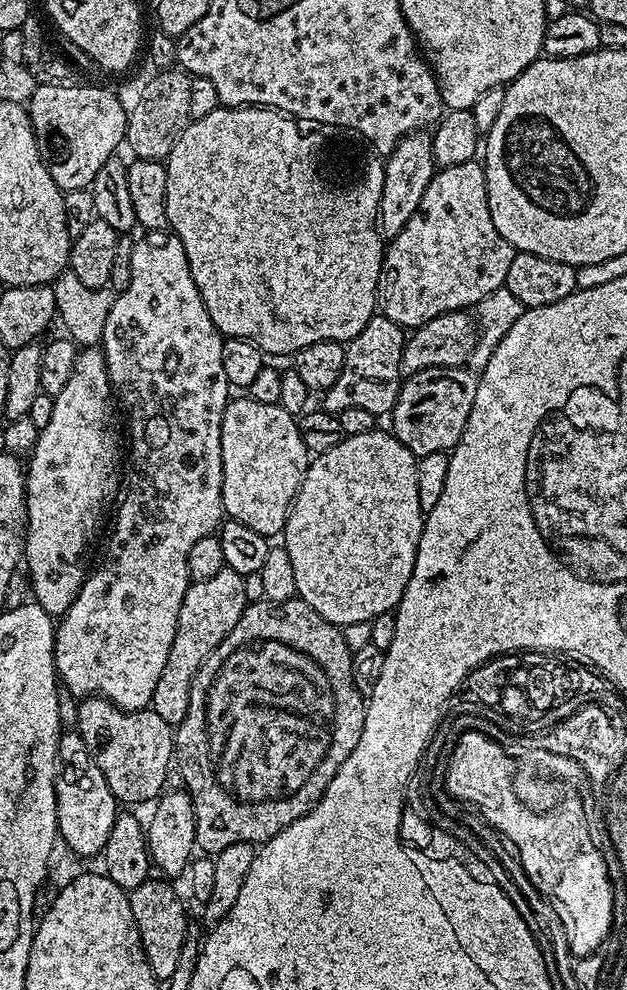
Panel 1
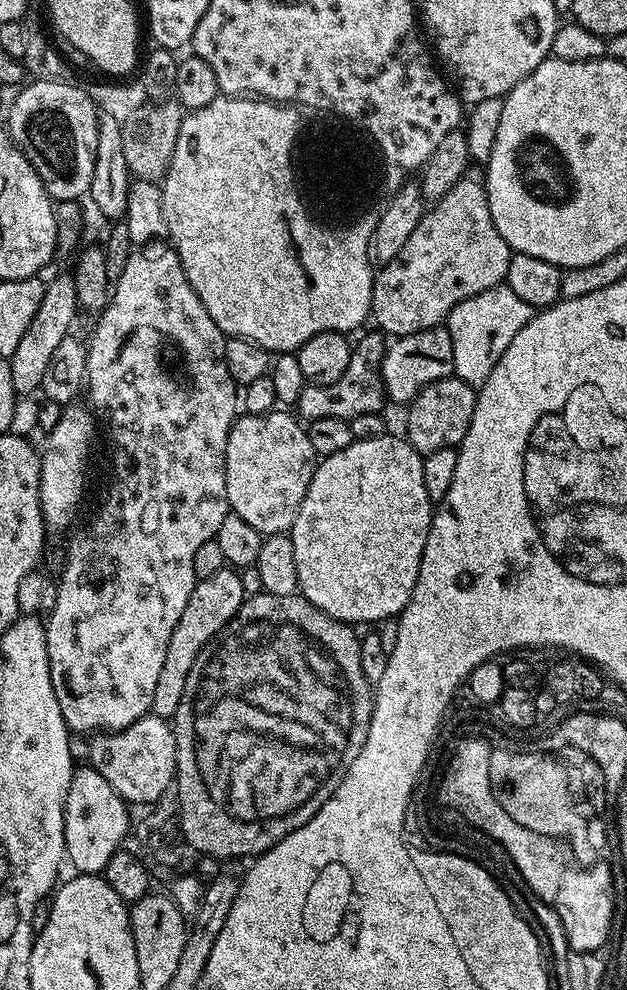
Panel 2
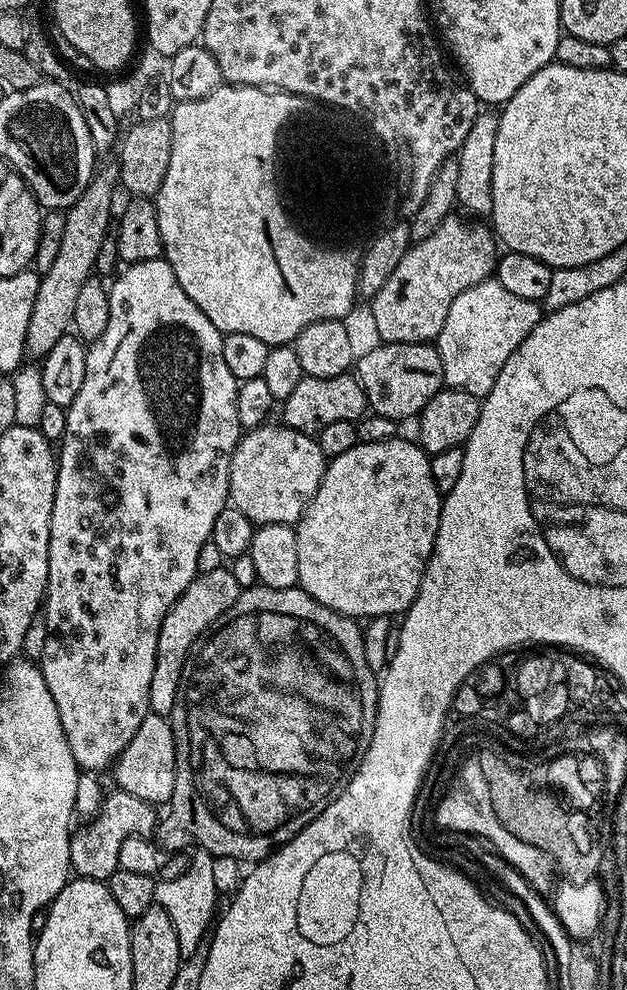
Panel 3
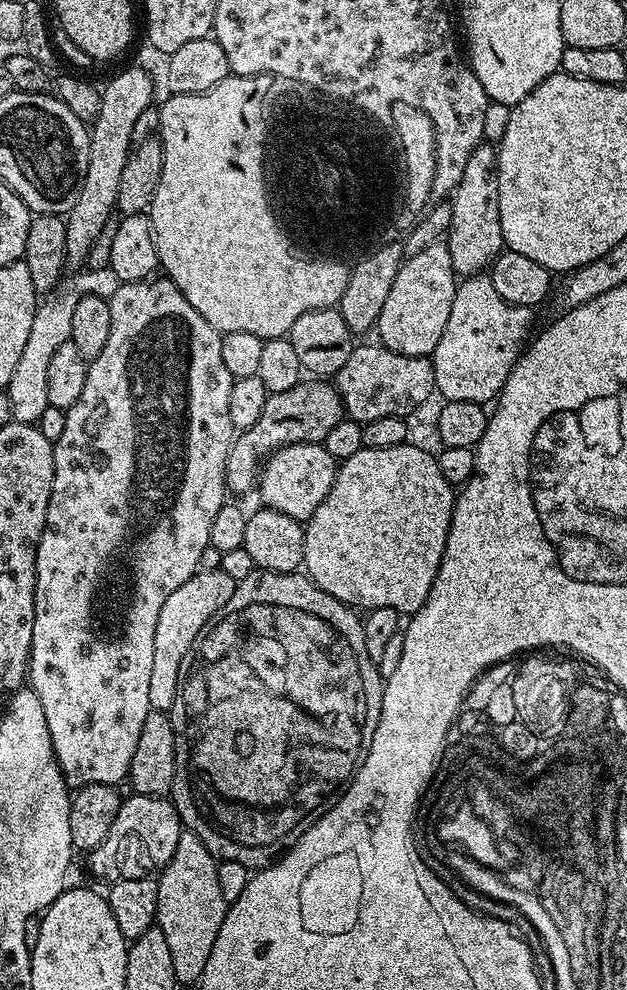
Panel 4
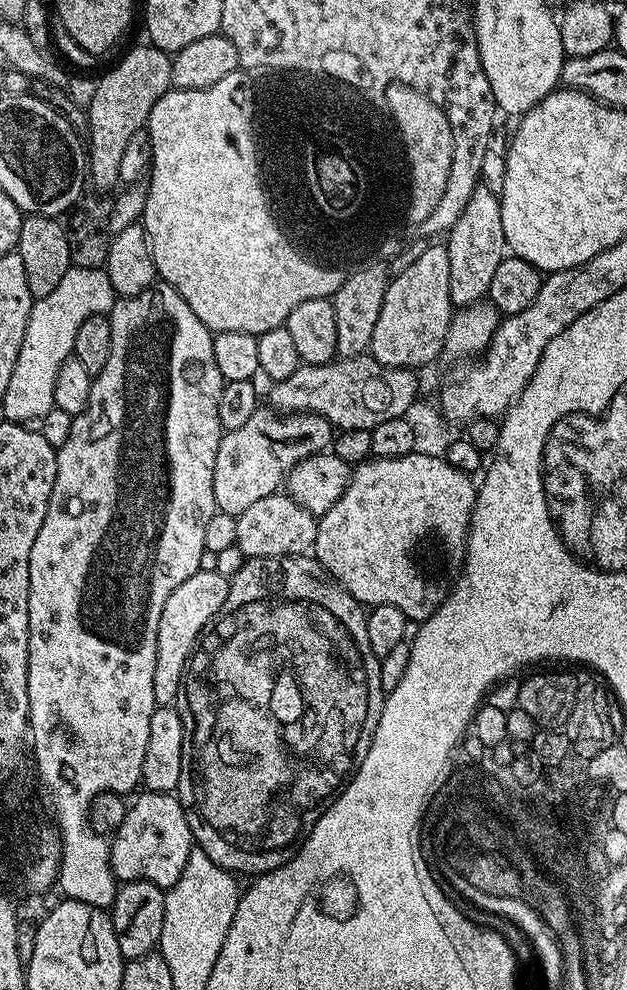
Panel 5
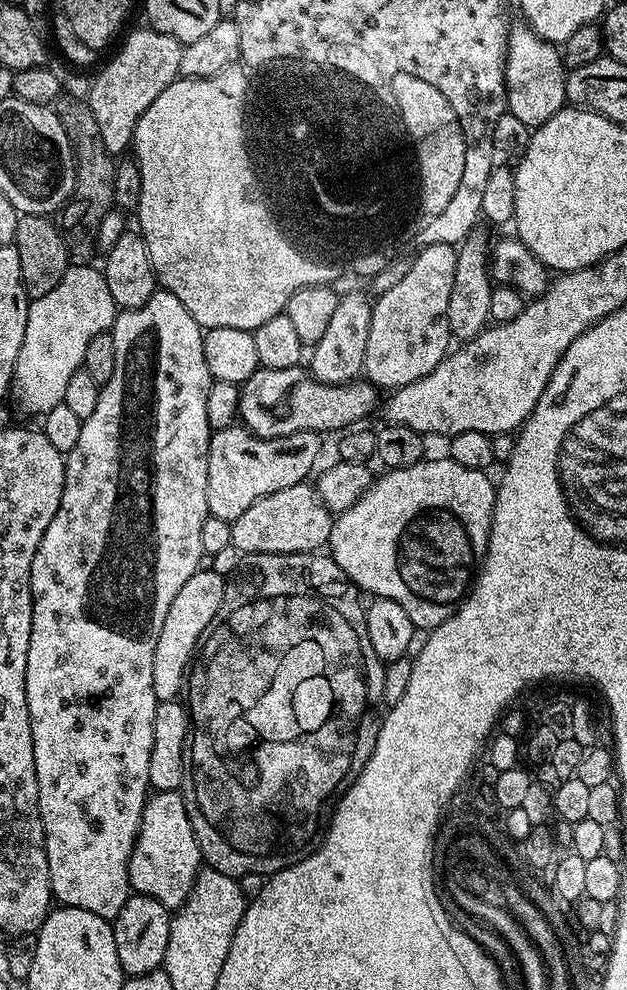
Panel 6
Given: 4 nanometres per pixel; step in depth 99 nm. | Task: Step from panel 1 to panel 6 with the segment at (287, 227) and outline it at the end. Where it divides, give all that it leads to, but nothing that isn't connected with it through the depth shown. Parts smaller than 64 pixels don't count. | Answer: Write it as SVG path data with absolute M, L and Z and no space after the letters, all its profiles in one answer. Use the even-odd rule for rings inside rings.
M240 63L226 66L222 74L210 78L198 78L197 80L176 79L173 84L166 86L150 106L146 106L146 114L138 118L138 126L134 130L131 151L134 153L136 164L140 167L142 188L141 200L138 207L140 214L139 231L142 233L152 269L156 272L156 279L159 287L165 292L174 294L186 310L190 310L190 318L198 322L201 329L209 328L233 328L234 330L246 330L252 332L262 322L270 322L270 318L281 315L287 309L290 298L298 294L306 286L318 286L319 284L331 285L337 279L338 272L328 268L316 268L316 264L305 266L305 263L295 256L291 249L284 244L284 240L278 239L278 234L270 230L268 216L263 216L260 204L252 196L251 175L248 173L246 158L244 158L243 143L239 139L238 128L240 126L240 100L244 100L244 76L240 76Z

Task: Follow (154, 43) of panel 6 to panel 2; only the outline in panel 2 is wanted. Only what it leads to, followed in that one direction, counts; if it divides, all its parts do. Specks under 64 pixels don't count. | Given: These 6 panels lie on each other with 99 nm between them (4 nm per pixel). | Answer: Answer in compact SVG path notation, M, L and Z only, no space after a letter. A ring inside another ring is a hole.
M71 274L56 276L45 283L42 306L38 306L38 314L34 314L30 327L26 334L22 334L22 339L18 341L18 347L10 358L11 381L14 382L17 397L28 398L40 392L42 378L46 375L46 365L50 363L54 349L61 344L62 338L73 331L72 323L76 320L79 308L78 294L74 290L74 278Z

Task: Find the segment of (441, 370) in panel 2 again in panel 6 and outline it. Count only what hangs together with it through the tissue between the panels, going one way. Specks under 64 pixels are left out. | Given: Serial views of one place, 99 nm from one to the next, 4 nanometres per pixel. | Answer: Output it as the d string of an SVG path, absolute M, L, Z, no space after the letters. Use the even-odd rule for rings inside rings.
M303 367L274 370L257 368L256 373L240 385L239 423L258 438L278 438L299 432L327 434L331 428L348 430L359 425L376 408L378 389L367 379L357 378L351 384L320 384L311 371Z

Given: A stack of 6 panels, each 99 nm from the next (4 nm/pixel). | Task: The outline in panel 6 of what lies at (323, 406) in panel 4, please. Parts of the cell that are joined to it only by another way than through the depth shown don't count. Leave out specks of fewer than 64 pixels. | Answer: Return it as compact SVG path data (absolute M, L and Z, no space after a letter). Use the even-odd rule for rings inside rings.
M233 426L226 430L218 430L212 433L208 457L206 458L206 502L208 503L208 515L214 518L222 518L229 522L236 520L254 502L274 494L278 490L286 490L286 486L303 484L309 479L312 467L320 456L321 433L299 432L298 434L286 434L278 438L258 438L243 426Z

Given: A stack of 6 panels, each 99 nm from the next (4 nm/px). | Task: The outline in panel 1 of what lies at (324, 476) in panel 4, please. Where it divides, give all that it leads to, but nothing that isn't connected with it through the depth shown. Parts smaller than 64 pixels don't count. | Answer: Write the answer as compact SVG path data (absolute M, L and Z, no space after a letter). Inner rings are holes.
M247 394L229 399L222 414L222 502L227 519L242 522L269 538L279 537L292 499L310 463L297 417L279 404L258 402Z

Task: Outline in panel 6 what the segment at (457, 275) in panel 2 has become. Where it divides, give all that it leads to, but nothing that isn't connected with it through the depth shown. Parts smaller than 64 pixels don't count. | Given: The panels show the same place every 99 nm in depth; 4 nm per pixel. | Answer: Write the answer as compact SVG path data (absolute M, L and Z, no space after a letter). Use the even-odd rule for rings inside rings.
M426 244L419 249L417 256L411 257L410 270L386 294L375 297L370 318L370 338L366 341L364 371L368 383L375 384L377 389L395 390L418 378L426 378L438 362L450 351L450 333L446 306L450 306L450 289L454 286L454 266L456 265L456 248L451 244Z

